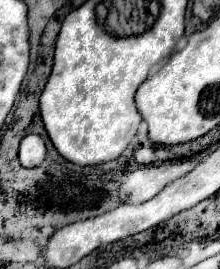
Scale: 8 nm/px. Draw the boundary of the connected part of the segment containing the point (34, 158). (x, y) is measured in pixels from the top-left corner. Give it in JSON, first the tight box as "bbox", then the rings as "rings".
{"bbox":[19,134,47,168],"rings":[[[29,134],[21,140],[19,160],[25,168],[39,166],[45,160],[45,154],[47,154],[47,148],[45,148],[45,142],[39,134]]]}

